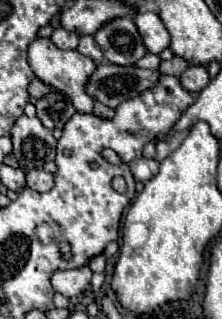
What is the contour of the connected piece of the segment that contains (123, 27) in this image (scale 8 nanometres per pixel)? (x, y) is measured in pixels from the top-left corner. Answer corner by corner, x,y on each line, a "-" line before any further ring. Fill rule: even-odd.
116,18
108,22
96,32
94,40
102,48
104,58
118,66
134,66
148,54
146,46
142,46
138,28
130,18

